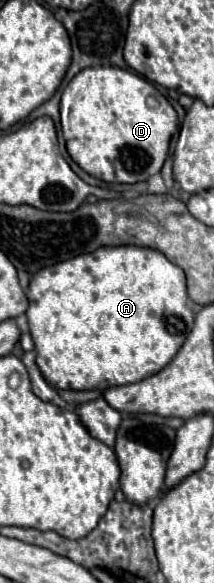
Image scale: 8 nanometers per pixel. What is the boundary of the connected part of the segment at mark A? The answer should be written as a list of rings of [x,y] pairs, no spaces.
[[[118,245],[118,247],[98,247],[92,253],[86,255],[78,255],[74,259],[62,261],[58,265],[52,267],[44,267],[40,269],[32,279],[30,279],[30,287],[28,287],[28,327],[36,345],[36,353],[38,353],[38,367],[42,371],[42,375],[46,377],[48,383],[56,385],[58,389],[108,389],[108,387],[116,387],[116,385],[130,385],[130,383],[138,383],[154,373],[158,373],[160,369],[164,369],[172,357],[178,353],[178,349],[182,347],[186,335],[190,333],[192,325],[194,325],[194,313],[188,307],[188,293],[186,293],[186,277],[182,273],[182,269],[174,263],[170,263],[160,251],[156,249],[148,249],[148,247],[136,247],[136,245]]]

